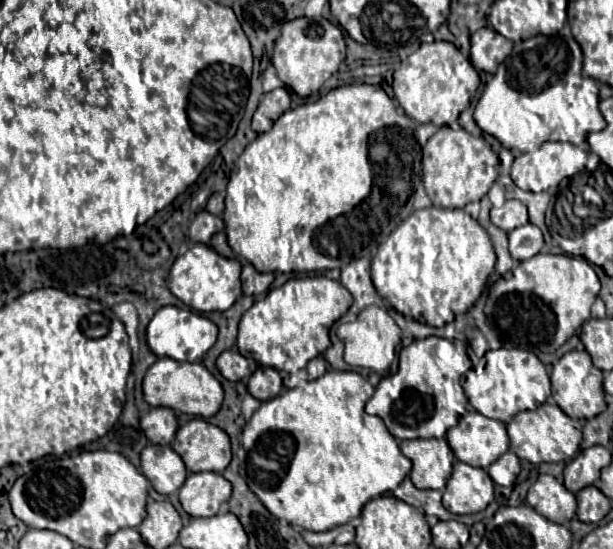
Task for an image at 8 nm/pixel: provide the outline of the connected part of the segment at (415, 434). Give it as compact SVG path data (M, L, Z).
M425 337L415 339L399 351L397 371L385 375L373 397L367 401L365 411L385 421L387 429L397 439L441 439L447 429L457 425L467 409L467 397L461 387L461 375L471 369L466 344L459 340Z

